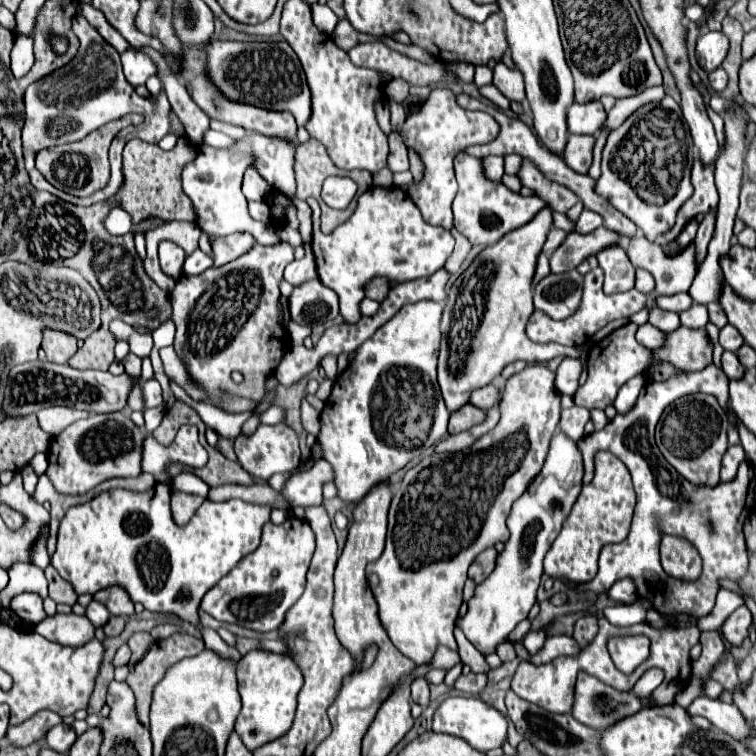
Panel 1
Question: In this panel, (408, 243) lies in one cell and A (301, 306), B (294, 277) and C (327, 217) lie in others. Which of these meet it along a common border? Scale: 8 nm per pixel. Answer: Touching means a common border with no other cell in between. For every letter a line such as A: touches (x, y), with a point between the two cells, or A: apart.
A: touches (333, 290)
B: touches (314, 259)
C: touches (337, 225)

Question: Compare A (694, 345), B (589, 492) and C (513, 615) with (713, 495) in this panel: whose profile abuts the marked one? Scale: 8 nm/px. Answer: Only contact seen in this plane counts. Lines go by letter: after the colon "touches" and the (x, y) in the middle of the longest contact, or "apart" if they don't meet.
A: touches (698, 370)
B: touches (622, 463)
C: touches (582, 461)

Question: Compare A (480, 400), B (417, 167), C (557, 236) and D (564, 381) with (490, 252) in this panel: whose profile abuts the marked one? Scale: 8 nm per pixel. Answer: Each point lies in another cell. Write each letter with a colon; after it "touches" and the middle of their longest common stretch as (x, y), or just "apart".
A: touches (478, 388)
B: apart
C: touches (546, 238)
D: touches (571, 357)

